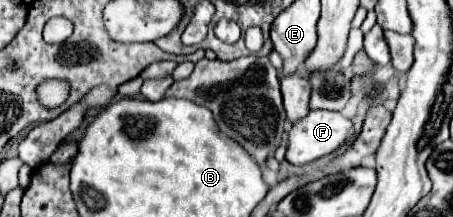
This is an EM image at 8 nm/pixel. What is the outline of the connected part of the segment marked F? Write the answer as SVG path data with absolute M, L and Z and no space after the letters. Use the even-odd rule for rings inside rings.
M311 111L289 131L287 161L307 165L335 153L353 135L353 123L335 111Z

